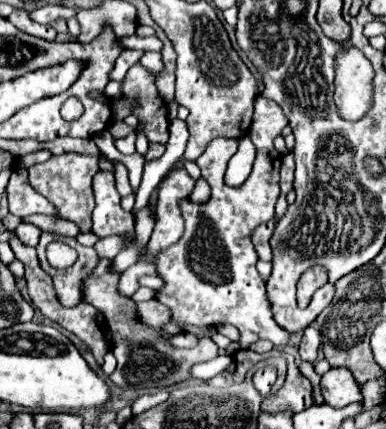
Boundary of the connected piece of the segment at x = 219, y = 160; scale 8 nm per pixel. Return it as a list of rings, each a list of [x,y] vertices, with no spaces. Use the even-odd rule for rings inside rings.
[[[258,95],[254,103],[254,121],[248,131],[254,147],[256,161],[250,177],[242,187],[228,187],[224,183],[226,163],[234,155],[238,141],[214,139],[206,151],[198,157],[202,177],[210,183],[212,195],[206,203],[180,201],[184,219],[184,235],[178,243],[156,255],[156,271],[164,281],[166,293],[156,293],[156,301],[170,309],[172,319],[166,323],[174,329],[162,329],[164,335],[180,335],[186,325],[194,327],[218,327],[234,325],[240,331],[240,347],[246,349],[258,339],[268,339],[274,345],[286,345],[288,331],[276,325],[272,319],[270,303],[266,299],[266,287],[256,271],[258,255],[252,245],[252,231],[274,217],[274,207],[280,197],[280,165],[282,155],[274,149],[274,139],[288,125],[288,117],[270,99]]]

